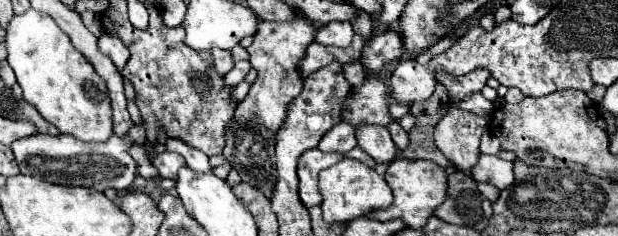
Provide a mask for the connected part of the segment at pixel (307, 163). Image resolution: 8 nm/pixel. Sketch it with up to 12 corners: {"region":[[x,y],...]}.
{"region":[[317,147],[299,157],[299,197],[307,209],[321,203],[319,171],[343,159]]}

